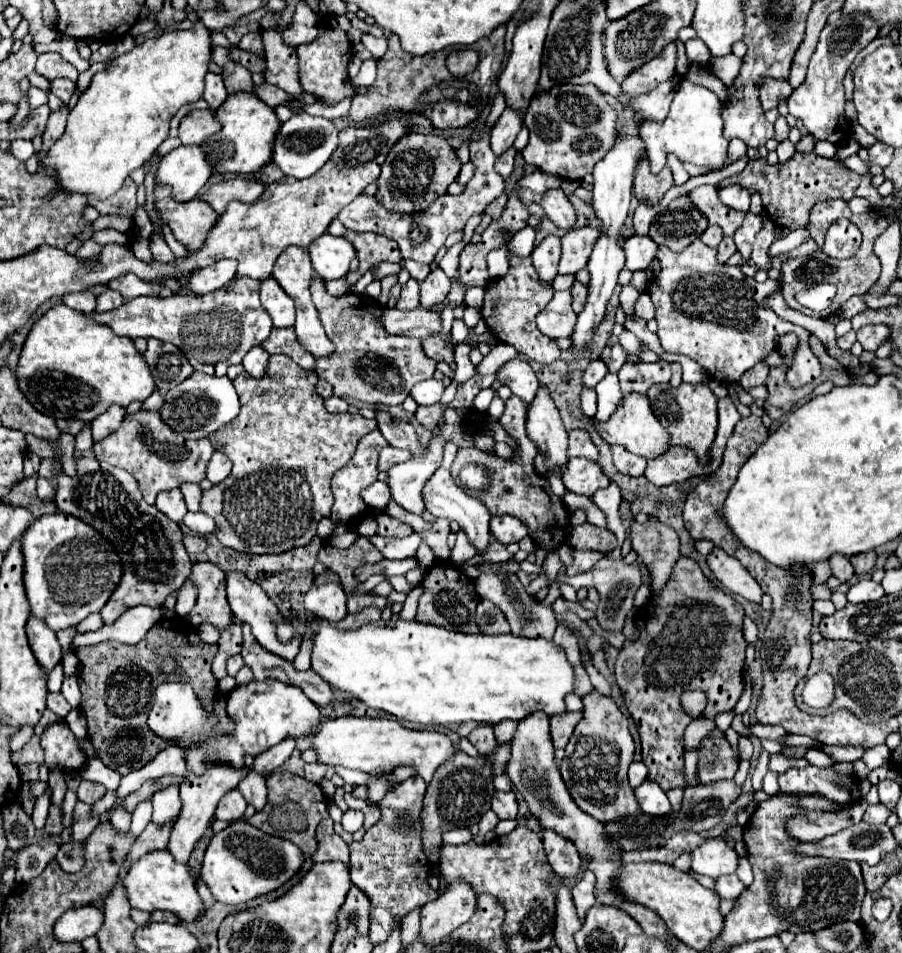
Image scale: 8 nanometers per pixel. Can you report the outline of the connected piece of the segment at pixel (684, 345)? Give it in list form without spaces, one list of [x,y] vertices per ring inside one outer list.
[[[699,239],[681,253],[661,247],[657,253],[661,271],[651,277],[649,295],[657,309],[661,347],[669,353],[691,357],[711,379],[731,385],[775,349],[775,335],[793,333],[793,327],[769,325],[773,311],[765,305],[765,297],[781,289],[777,281],[757,283],[753,277],[745,277],[741,267],[719,265],[715,255],[717,251]]]

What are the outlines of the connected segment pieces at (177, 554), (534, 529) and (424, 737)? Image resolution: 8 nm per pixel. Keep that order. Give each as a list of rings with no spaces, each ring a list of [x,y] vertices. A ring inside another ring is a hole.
[[[75,459],[75,463],[75,477],[67,477],[65,473],[59,473],[57,477],[57,509],[77,515],[81,521],[97,527],[97,531],[115,545],[123,563],[123,579],[109,603],[101,609],[103,625],[115,623],[123,611],[137,605],[161,607],[165,599],[191,575],[193,563],[183,547],[181,527],[161,515],[155,505],[143,501],[135,477],[125,469],[99,463],[97,459]]]
[[[511,395],[505,403],[503,429],[519,443],[519,451],[515,451],[513,461],[505,461],[497,455],[487,455],[475,447],[461,447],[457,451],[453,465],[451,465],[451,473],[453,473],[453,479],[459,483],[459,471],[465,465],[479,465],[481,463],[483,467],[487,467],[491,471],[489,487],[485,491],[469,491],[469,493],[479,497],[491,509],[493,515],[513,515],[513,517],[521,519],[529,527],[529,537],[537,545],[545,545],[549,549],[555,549],[555,547],[563,545],[565,539],[569,537],[569,513],[561,503],[557,503],[553,499],[547,479],[541,477],[539,473],[535,473],[535,469],[533,469],[533,457],[537,455],[537,449],[533,447],[533,443],[527,439],[527,433],[525,433],[527,407],[529,405],[521,399],[517,399],[517,395]]]
[[[351,715],[323,721],[313,733],[313,749],[317,753],[317,763],[329,765],[329,767],[341,765],[341,767],[357,769],[365,773],[377,767],[391,769],[401,765],[413,765],[417,767],[417,773],[425,783],[429,783],[433,777],[433,771],[445,759],[451,759],[453,751],[457,751],[451,739],[437,731],[411,731],[401,727],[393,719],[351,717]]]

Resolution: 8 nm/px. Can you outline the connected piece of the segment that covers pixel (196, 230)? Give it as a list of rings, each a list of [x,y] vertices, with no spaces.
[[[155,185],[155,211],[169,225],[175,239],[187,251],[199,251],[219,215],[203,199],[179,203],[173,199],[169,185]]]

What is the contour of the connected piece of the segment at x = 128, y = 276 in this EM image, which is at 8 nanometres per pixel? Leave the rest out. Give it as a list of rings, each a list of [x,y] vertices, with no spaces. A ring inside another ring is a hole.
[[[123,273],[117,279],[113,279],[113,283],[109,281],[109,289],[119,291],[125,301],[131,301],[131,299],[135,299],[139,295],[159,297],[159,293],[161,293],[161,285],[159,283],[143,281],[135,273]]]

